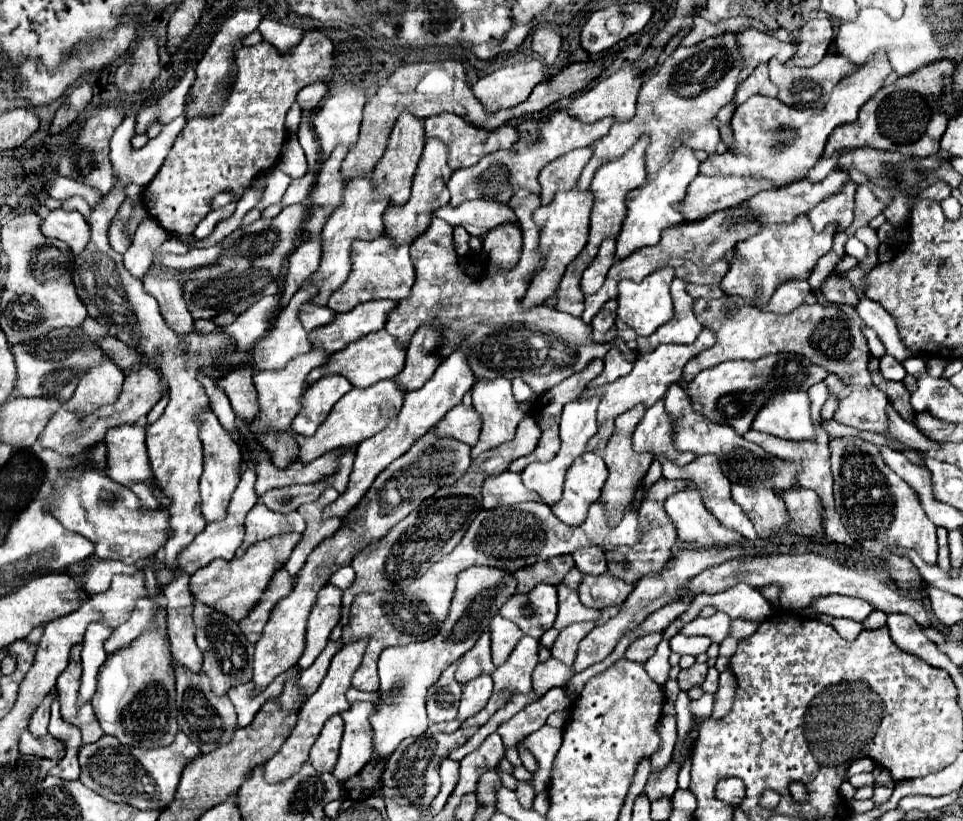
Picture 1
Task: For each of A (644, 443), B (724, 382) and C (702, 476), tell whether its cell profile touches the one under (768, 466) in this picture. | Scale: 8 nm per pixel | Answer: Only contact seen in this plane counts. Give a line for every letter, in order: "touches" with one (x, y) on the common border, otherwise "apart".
A: touches (675, 430)
B: touches (709, 418)
C: touches (719, 463)

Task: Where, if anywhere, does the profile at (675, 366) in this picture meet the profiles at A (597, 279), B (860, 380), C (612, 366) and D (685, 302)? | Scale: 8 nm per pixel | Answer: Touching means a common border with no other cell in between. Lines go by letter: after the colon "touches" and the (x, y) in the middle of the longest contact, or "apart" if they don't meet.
A: apart
B: touches (702, 351)
C: touches (616, 379)
D: touches (672, 343)

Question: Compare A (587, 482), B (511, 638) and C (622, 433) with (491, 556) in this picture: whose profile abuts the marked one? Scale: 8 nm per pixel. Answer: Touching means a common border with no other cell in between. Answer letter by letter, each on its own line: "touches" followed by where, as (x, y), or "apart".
A: touches (566, 523)
B: apart
C: touches (608, 513)

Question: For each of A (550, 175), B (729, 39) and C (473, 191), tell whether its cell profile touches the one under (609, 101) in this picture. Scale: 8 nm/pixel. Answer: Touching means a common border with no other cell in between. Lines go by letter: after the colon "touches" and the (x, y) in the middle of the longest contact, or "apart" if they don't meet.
A: apart
B: touches (636, 100)
C: touches (588, 122)

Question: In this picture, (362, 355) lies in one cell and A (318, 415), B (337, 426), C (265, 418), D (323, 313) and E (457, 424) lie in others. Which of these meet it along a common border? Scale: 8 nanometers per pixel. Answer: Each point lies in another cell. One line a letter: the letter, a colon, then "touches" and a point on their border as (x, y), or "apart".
A: touches (334, 373)
B: touches (373, 384)
C: touches (316, 367)
D: apart
E: apart

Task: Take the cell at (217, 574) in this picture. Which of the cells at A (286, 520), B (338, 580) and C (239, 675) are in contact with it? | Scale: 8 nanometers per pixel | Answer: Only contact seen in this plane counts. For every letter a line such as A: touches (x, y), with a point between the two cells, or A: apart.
A: touches (269, 538)
B: apart
C: touches (217, 609)

